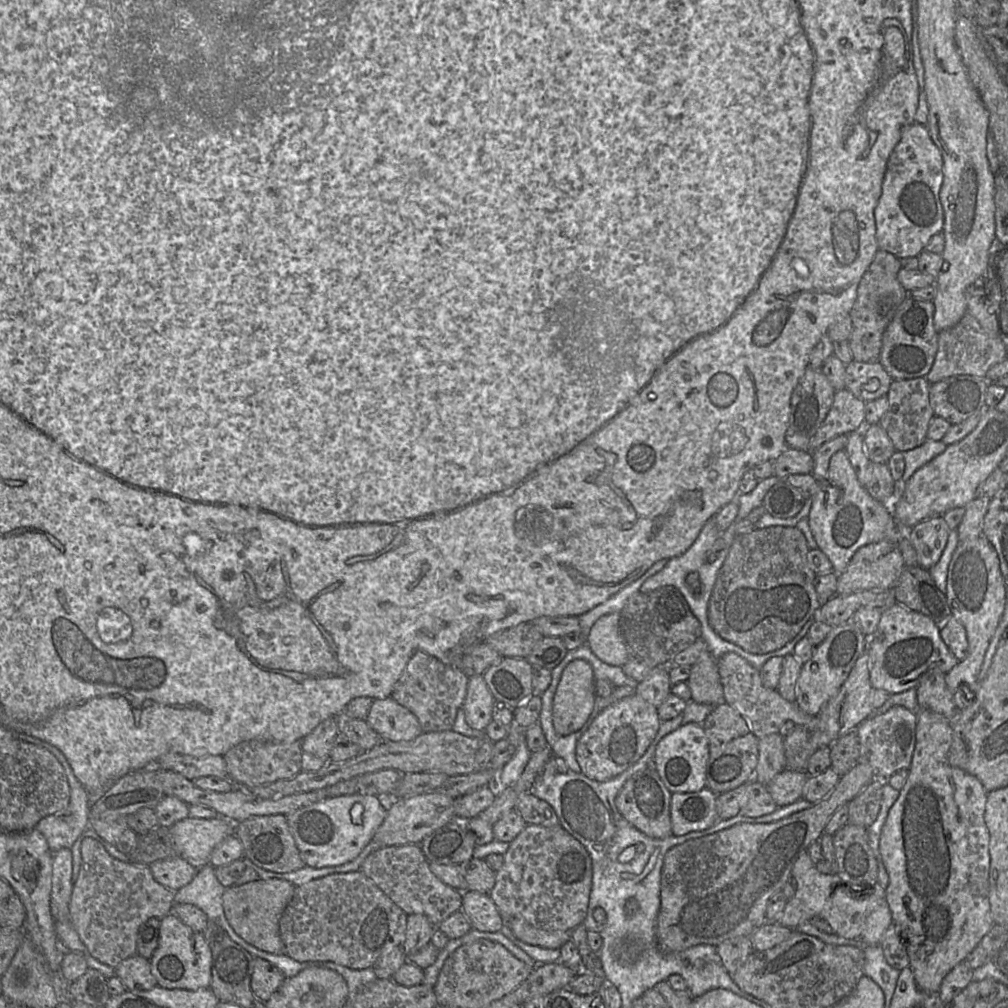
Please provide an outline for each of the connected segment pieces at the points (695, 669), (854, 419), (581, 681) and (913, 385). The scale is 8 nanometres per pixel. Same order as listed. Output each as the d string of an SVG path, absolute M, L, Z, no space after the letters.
M707 651L690 667L687 685L691 700L700 704L717 706L724 703L723 687L718 673L716 659Z
M843 389L840 391L836 391L833 403L829 412L827 413L824 421L816 431L815 435L811 438L808 450L803 451L815 451L818 447L820 447L825 442L839 436L839 435L849 435L855 431L862 431L865 425L865 402L856 398L849 390Z
M585 660L571 661L563 670L552 707L553 727L558 735L579 731L588 721L596 701L595 677Z
M925 377L892 380L887 393L888 409L879 421L897 451L904 452L922 445L927 437L930 421L934 416L930 404L930 383Z

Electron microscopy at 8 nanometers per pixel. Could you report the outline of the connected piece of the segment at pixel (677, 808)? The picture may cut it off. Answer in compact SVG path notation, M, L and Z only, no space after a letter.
M708 787L698 792L672 794L670 799L671 834L683 836L711 827L718 820L716 796Z

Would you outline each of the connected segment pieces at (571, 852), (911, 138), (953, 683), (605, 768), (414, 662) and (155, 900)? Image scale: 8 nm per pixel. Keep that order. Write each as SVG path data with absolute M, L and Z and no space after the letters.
M526 825L509 843L509 848L503 855L503 864L495 873L495 884L489 896L503 919L503 926L505 919L522 917L527 923L539 929L570 932L582 925L586 917L591 886L591 857L578 840L561 825L554 827Z
M914 122L905 127L900 140L889 155L881 195L874 209L878 249L889 252L899 259L918 257L924 251L931 237L943 230L944 213L939 198L942 182L942 155L929 136L927 126Z
M984 535L958 543L948 567L945 595L952 616L965 627L969 647L966 658L945 674L951 693L965 683L978 691L984 656L1005 609L1006 589L997 552Z
M637 694L606 707L577 742L576 760L581 773L597 782L606 782L621 774L644 755L661 722L658 708Z
M415 651L390 697L417 717L423 732L452 730L457 711L466 697L468 681L459 668L445 665L423 651Z
M85 838L81 845L81 868L70 898L70 920L88 953L100 962L115 968L121 961L137 954L140 926L149 918L162 918L172 912L175 892L159 883L149 865L138 865L112 857L101 843Z

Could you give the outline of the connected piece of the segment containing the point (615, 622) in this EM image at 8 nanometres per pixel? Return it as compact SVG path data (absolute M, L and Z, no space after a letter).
M621 614L600 617L592 626L586 644L601 661L623 666L631 657L621 631Z

